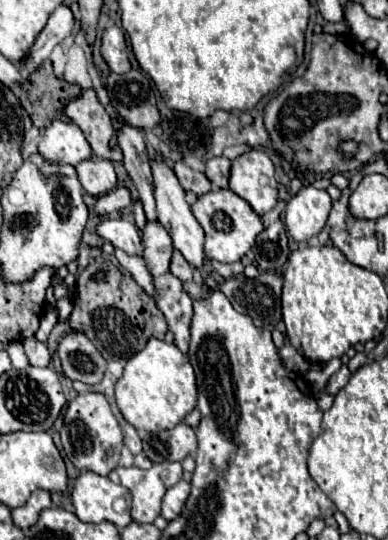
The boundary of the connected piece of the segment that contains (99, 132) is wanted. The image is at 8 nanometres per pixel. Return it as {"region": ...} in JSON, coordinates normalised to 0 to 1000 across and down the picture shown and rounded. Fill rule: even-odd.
{"region":[[[219,167],[204,181],[183,185],[168,196],[168,211],[214,241],[214,248],[229,259],[229,270],[240,278],[240,289],[286,296],[286,300],[312,300],[312,278],[302,278],[302,270],[281,267],[286,252],[291,252],[286,219],[255,193],[240,167]]]}

